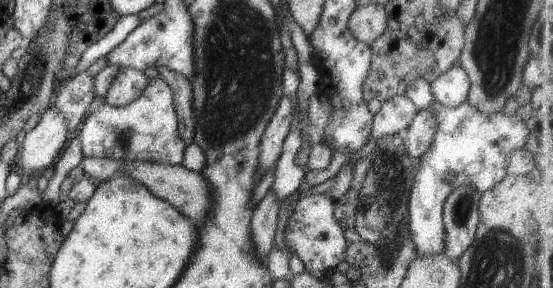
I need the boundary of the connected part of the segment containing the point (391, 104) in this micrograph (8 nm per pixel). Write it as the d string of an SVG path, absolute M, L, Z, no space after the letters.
M405 94L391 96L373 115L369 138L383 140L386 136L403 133L416 112L416 106Z

